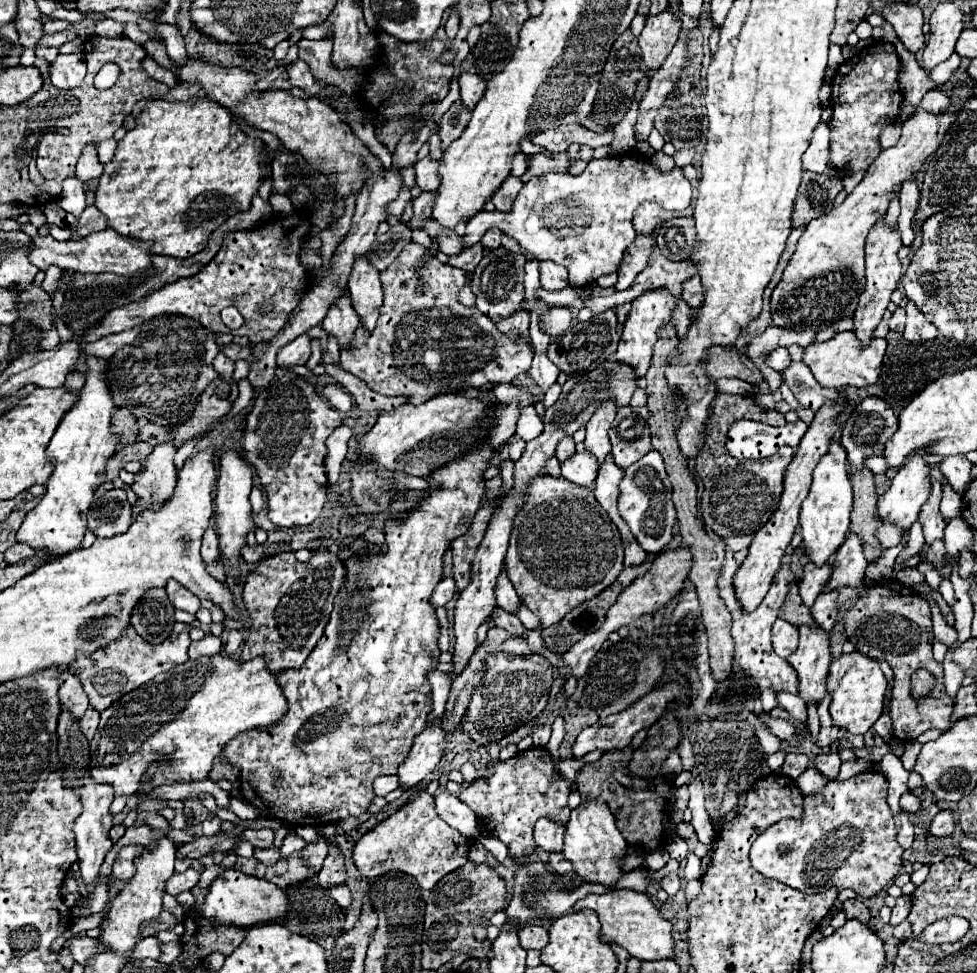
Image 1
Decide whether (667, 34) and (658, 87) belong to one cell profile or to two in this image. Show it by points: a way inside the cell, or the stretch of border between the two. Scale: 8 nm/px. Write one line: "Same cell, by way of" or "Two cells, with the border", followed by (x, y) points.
Two cells, with the border (649, 78), (652, 77), (652, 73), (659, 71), (667, 56), (672, 52), (676, 43), (678, 43), (682, 30), (683, 16)

